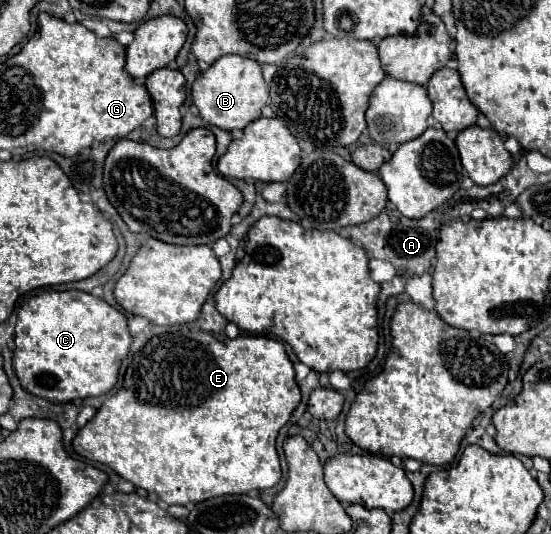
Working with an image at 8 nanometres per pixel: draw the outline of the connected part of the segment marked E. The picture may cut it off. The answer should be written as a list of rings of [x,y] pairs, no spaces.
[[[173,330],[167,334],[153,336],[131,360],[131,364],[125,370],[123,376],[123,388],[109,396],[97,414],[83,426],[79,428],[77,436],[73,438],[73,450],[93,462],[101,462],[115,470],[123,480],[131,482],[135,488],[143,488],[145,492],[153,492],[159,496],[161,502],[165,504],[195,504],[203,502],[211,496],[225,496],[225,494],[245,494],[251,490],[263,490],[271,488],[281,480],[281,464],[279,456],[275,450],[275,438],[281,430],[281,426],[289,420],[291,412],[297,408],[301,402],[301,390],[295,382],[295,370],[293,364],[289,362],[285,348],[279,340],[265,338],[265,336],[255,336],[255,334],[241,334],[239,338],[227,338],[225,334],[211,334],[211,332],[187,332],[187,330]]]

